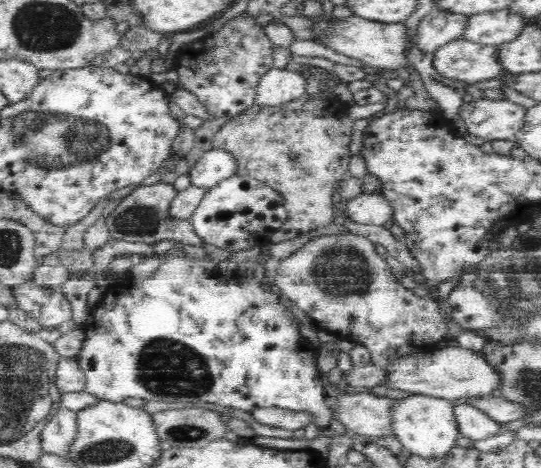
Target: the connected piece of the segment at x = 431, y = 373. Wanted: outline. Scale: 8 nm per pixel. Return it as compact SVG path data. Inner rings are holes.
M459 344L429 354L398 357L387 370L391 375L389 381L383 383L385 387L448 400L485 397L504 384L503 370L490 362L482 350L464 348Z

